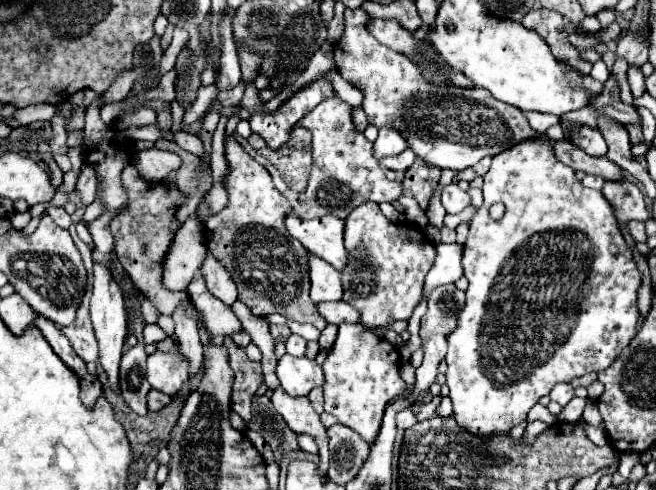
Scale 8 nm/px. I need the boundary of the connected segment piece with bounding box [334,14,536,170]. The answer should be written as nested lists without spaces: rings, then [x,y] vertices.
[[[352,14],[344,16],[344,20],[344,34],[334,44],[336,70],[364,94],[362,106],[368,122],[378,128],[390,126],[398,130],[422,162],[438,168],[464,170],[484,156],[496,156],[504,148],[536,136],[522,110],[492,98],[488,90],[428,82],[414,60],[376,42],[364,30],[364,22],[370,20],[368,16]]]

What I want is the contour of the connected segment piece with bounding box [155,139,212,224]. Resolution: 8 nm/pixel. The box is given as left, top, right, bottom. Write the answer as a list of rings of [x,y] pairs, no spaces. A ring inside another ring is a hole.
[[[159,139],[155,142],[155,147],[174,152],[182,158],[182,166],[180,166],[180,174],[178,174],[178,186],[180,186],[180,192],[184,196],[184,202],[182,202],[182,206],[178,208],[178,214],[176,214],[178,224],[182,224],[190,214],[194,214],[200,198],[210,190],[212,176],[210,176],[210,172],[198,174],[198,168],[202,166],[200,158],[196,158],[194,154],[188,154],[175,142]]]

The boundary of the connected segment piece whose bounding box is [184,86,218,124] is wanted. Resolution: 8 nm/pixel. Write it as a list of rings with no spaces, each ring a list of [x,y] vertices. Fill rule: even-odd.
[[[202,86],[198,90],[198,98],[194,102],[194,108],[184,114],[184,124],[192,124],[198,118],[202,118],[204,110],[208,110],[208,106],[214,102],[216,96],[218,96],[218,88],[216,86]]]

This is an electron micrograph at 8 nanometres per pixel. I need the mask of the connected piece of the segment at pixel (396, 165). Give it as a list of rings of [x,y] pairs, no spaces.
[[[404,150],[402,154],[398,154],[396,158],[384,158],[384,162],[380,162],[384,168],[388,168],[388,170],[398,170],[398,172],[404,172],[404,170],[408,170],[410,166],[412,166],[412,162],[416,160],[416,156],[412,154],[412,150]]]

